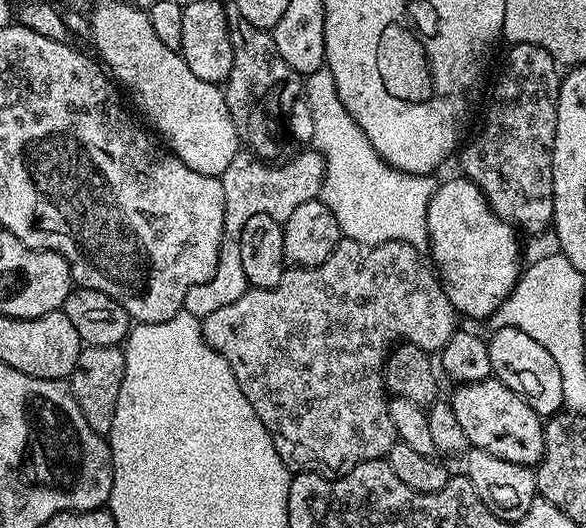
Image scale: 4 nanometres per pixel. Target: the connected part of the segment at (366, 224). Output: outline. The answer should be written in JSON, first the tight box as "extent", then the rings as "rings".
{"extent":[306,69,437,249],"rings":[[[326,69],[314,71],[306,76],[307,107],[311,110],[311,143],[323,166],[323,204],[337,217],[340,232],[346,238],[356,239],[358,243],[378,245],[380,243],[411,243],[416,249],[428,246],[427,210],[429,201],[437,186],[431,175],[410,175],[391,167],[378,155],[365,133],[347,114],[345,105],[337,93],[333,73]]]}

